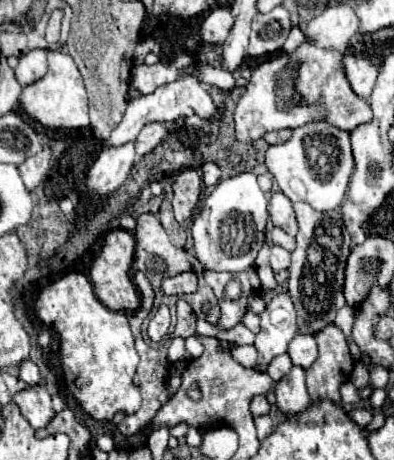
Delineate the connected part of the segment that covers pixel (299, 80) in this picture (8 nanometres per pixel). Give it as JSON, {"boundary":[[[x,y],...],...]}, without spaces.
{"boundary":[[[305,40],[293,54],[279,54],[273,60],[263,62],[255,68],[251,82],[245,86],[245,92],[235,108],[235,136],[239,142],[255,142],[265,136],[265,132],[277,132],[283,128],[299,128],[301,124],[309,124],[309,120],[329,120],[335,128],[343,132],[353,132],[357,126],[367,124],[373,118],[367,100],[361,100],[353,88],[349,88],[349,80],[345,80],[345,68],[341,68],[343,54],[333,52],[329,48],[317,48],[313,42]]]}

